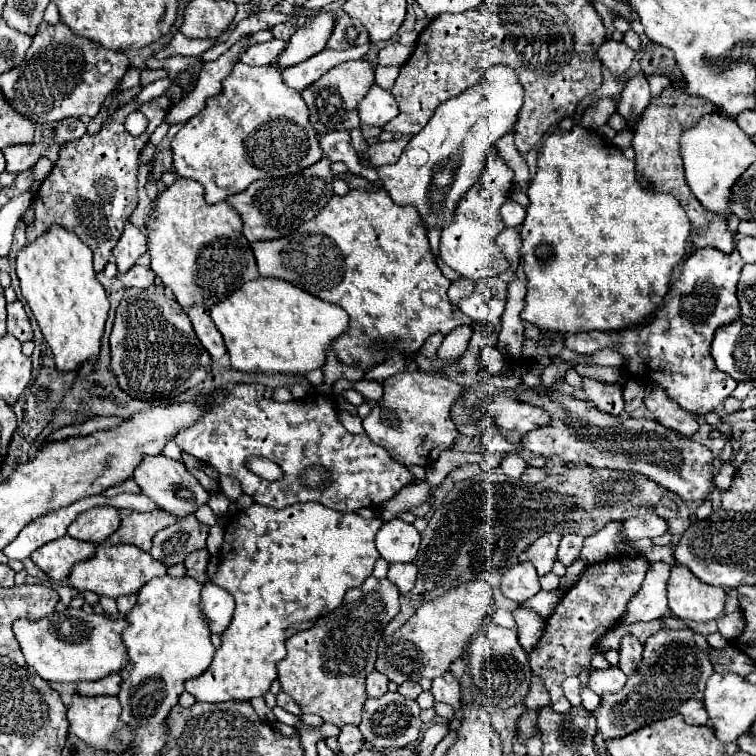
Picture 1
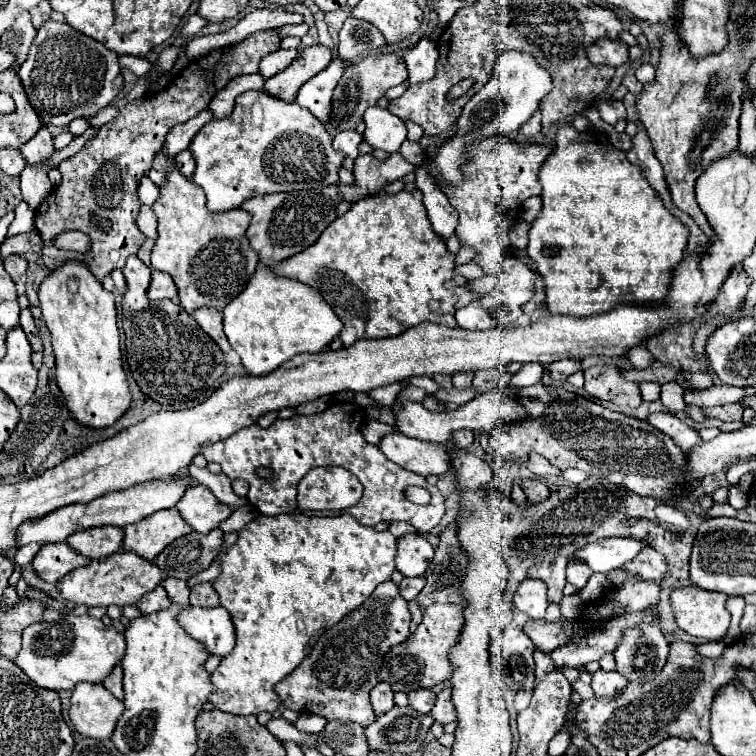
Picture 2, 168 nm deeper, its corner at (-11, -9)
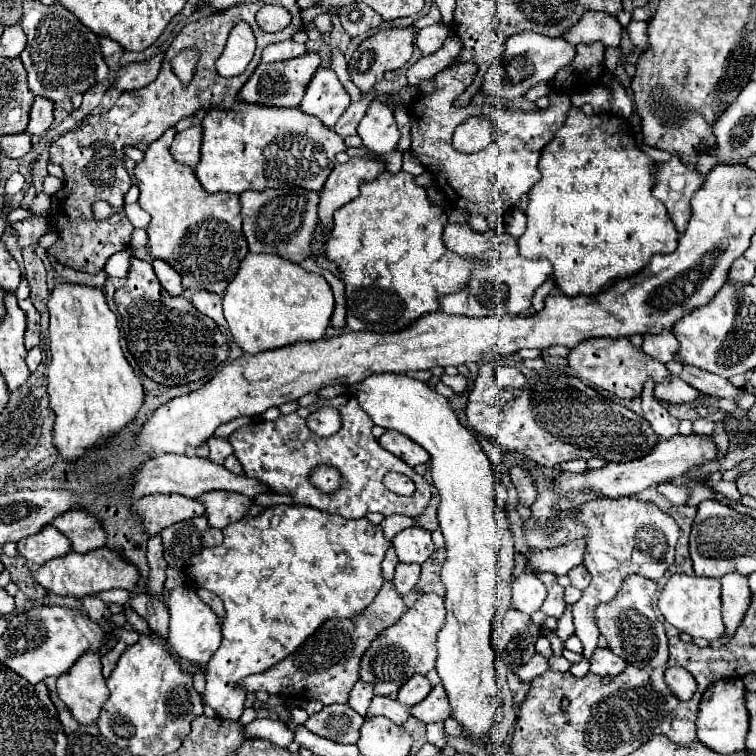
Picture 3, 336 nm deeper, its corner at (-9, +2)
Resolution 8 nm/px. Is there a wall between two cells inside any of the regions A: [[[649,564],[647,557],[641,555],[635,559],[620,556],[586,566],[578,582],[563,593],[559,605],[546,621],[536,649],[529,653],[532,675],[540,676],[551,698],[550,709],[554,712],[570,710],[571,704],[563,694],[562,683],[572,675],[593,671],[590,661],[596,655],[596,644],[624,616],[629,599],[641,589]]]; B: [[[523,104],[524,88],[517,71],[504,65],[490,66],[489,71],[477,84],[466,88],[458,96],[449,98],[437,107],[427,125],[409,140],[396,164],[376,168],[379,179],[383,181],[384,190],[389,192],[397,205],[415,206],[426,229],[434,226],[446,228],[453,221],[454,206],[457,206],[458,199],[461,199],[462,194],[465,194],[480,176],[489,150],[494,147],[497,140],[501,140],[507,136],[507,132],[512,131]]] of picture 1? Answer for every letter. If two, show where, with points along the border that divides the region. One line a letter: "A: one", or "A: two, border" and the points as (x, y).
A: one
B: one

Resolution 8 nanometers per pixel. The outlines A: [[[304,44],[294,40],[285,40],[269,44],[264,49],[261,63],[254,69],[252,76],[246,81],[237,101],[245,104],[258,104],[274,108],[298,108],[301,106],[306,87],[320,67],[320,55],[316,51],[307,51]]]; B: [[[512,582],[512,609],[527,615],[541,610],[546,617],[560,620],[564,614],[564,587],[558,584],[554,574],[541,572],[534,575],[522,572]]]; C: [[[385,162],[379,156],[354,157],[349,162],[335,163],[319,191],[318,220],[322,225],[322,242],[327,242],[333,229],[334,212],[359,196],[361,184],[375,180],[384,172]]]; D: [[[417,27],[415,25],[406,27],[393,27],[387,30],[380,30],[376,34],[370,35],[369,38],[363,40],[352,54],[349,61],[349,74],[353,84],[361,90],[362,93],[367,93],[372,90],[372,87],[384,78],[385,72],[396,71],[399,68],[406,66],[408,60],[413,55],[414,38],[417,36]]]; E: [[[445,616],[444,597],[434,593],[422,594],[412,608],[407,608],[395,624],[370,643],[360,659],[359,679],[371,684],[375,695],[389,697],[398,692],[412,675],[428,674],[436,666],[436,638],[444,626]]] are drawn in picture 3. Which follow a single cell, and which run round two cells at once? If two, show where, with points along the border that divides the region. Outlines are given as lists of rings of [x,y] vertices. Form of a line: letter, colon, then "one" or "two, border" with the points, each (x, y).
A: two, border (306, 50), (301, 55), (290, 59), (261, 63)
B: two, border (537, 575), (546, 589), (546, 597), (539, 607), (540, 609)
C: one
D: one
E: one

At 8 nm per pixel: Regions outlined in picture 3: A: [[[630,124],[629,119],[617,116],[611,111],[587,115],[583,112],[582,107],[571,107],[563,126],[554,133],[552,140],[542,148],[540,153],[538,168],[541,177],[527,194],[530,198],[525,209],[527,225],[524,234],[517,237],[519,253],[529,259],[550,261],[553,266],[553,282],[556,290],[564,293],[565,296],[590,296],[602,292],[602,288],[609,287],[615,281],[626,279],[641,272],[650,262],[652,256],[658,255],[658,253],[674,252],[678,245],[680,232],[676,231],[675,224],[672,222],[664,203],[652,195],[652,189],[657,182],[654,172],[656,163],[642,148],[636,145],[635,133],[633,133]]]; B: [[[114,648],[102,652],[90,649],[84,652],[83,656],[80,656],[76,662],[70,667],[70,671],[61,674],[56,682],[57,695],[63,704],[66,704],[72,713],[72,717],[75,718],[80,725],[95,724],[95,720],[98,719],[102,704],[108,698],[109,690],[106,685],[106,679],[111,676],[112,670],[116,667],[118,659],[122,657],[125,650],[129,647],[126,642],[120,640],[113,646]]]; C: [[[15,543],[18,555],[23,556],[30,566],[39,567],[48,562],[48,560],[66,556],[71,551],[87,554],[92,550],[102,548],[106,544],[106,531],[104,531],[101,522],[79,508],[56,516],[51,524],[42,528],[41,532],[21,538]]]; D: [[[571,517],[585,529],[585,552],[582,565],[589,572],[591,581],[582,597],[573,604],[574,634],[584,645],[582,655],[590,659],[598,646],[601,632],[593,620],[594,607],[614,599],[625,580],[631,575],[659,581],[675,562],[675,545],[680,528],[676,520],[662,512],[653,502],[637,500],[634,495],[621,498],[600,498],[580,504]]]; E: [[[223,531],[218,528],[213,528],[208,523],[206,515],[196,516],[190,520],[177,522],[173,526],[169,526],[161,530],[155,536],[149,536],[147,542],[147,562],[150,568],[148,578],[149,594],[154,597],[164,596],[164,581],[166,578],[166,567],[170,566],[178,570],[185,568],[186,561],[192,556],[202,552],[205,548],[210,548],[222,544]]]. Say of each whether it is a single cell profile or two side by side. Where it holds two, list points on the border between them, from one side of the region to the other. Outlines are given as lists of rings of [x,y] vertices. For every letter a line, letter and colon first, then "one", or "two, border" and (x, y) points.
A: one
B: two, border (102, 652), (100, 655), (100, 667), (101, 674), (105, 679)
C: two, border (50, 525), (53, 525), (67, 539), (72, 550)
D: one
E: two, border (159, 534), (163, 547), (163, 557), (168, 565)

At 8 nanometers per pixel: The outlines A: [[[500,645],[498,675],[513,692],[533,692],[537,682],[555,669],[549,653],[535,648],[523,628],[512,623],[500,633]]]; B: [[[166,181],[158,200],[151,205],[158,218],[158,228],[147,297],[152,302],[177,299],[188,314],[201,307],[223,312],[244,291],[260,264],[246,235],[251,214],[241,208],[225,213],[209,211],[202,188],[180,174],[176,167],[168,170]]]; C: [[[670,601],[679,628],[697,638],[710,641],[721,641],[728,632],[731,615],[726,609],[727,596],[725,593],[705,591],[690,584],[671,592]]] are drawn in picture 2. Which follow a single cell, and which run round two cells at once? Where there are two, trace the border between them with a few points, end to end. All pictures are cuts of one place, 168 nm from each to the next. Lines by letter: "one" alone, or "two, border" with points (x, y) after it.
A: two, border (535, 648), (532, 657), (535, 677), (538, 680)
B: two, border (153, 270), (160, 270), (171, 278), (176, 287), (177, 299)
C: one

